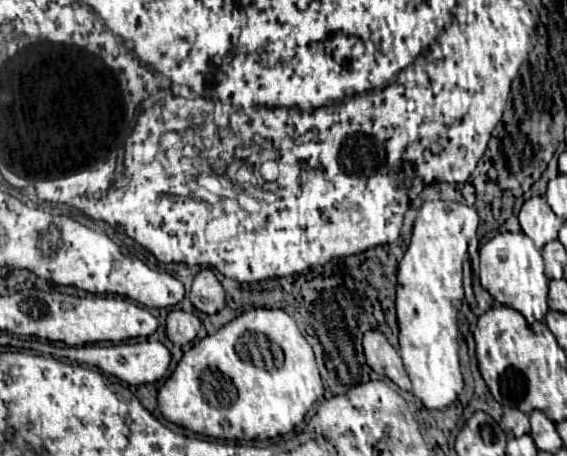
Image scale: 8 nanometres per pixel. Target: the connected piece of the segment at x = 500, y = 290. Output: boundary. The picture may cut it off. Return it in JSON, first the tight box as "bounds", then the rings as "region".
{"bounds":[480,233,548,323],"region":[[[500,233],[480,249],[480,281],[498,303],[520,311],[528,323],[542,321],[548,313],[548,279],[544,275],[544,261],[532,239],[524,233]]]}

